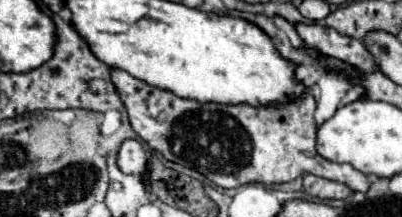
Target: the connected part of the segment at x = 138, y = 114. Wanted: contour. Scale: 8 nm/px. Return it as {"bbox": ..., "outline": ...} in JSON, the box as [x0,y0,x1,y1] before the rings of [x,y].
{"bbox":[111,68,369,192],"outline":[[[113,68],[111,80],[115,80],[115,90],[119,98],[123,100],[129,122],[133,130],[157,152],[161,152],[167,160],[177,162],[187,168],[195,168],[201,172],[207,180],[211,180],[215,186],[221,188],[239,188],[241,184],[249,182],[261,182],[261,184],[279,184],[279,182],[291,182],[297,176],[303,174],[315,174],[327,180],[335,180],[341,184],[347,184],[351,190],[367,192],[369,188],[369,176],[355,170],[351,164],[335,164],[323,158],[317,148],[317,122],[313,118],[315,114],[315,98],[311,94],[305,94],[301,100],[295,100],[285,106],[225,106],[225,104],[201,104],[195,100],[183,100],[175,96],[173,92],[153,88],[133,76],[129,76],[125,70]]]}

